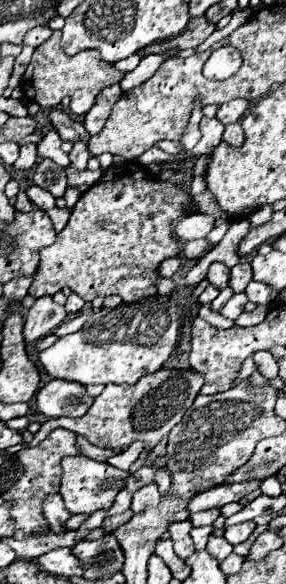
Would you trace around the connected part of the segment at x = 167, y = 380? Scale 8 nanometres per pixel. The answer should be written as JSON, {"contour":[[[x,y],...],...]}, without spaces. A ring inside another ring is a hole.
{"contour":[[[158,370],[154,374],[146,374],[138,380],[138,384],[108,384],[104,392],[94,400],[86,416],[82,418],[56,418],[48,420],[41,425],[34,434],[28,447],[37,446],[42,440],[58,426],[84,436],[90,444],[106,446],[106,448],[124,448],[130,446],[136,440],[142,440],[146,444],[146,450],[138,458],[138,464],[130,468],[130,474],[136,472],[140,466],[144,466],[150,450],[172,430],[174,424],[178,424],[184,416],[184,412],[190,408],[192,400],[198,396],[202,388],[202,380],[198,372],[192,370]]]}

